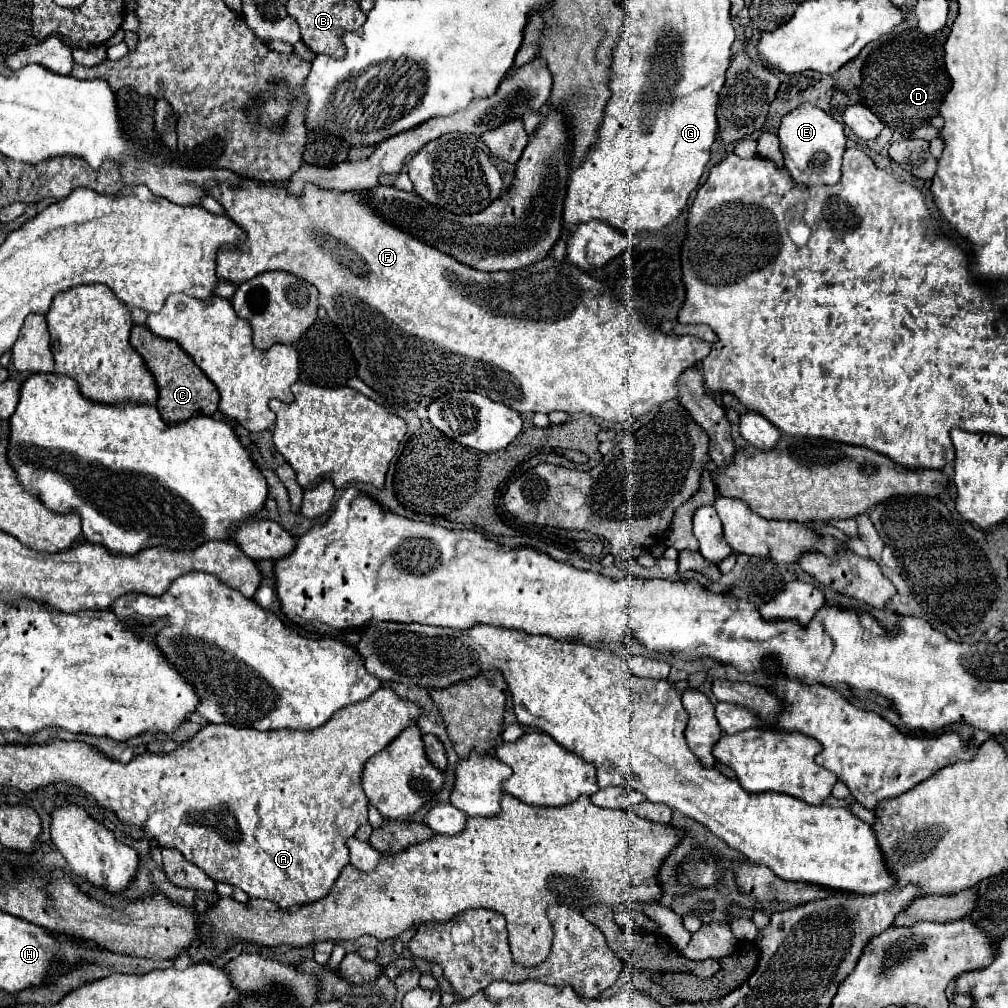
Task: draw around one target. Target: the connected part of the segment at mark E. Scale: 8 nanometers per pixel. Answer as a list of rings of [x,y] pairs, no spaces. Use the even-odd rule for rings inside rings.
[[[802,103],[794,111],[782,117],[778,137],[780,137],[782,155],[784,155],[784,165],[794,177],[794,181],[808,183],[808,185],[838,183],[842,153],[846,149],[846,135],[844,135],[842,123],[834,121],[826,111],[810,103]]]

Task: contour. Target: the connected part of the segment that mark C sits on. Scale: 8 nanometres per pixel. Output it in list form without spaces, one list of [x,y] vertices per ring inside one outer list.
[[[140,325],[132,327],[130,343],[138,351],[138,355],[144,359],[148,371],[156,379],[156,385],[158,385],[156,407],[166,423],[176,425],[176,423],[184,423],[192,417],[214,415],[214,411],[218,409],[218,399],[220,399],[218,391],[216,391],[214,383],[210,383],[208,377],[194,365],[194,361],[178,347],[178,343],[156,337],[154,333],[150,333],[148,327],[140,327]]]

